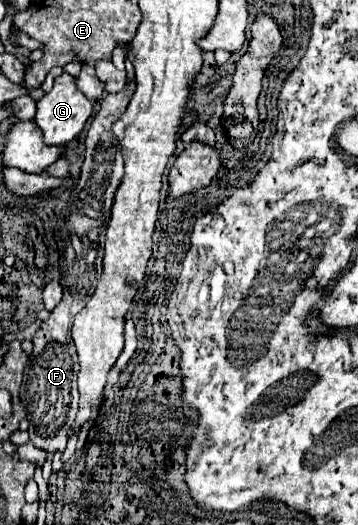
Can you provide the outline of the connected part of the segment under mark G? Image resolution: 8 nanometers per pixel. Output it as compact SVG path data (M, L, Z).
M63 72L59 78L55 78L53 90L49 94L45 94L39 102L37 102L37 114L35 114L35 122L37 126L43 130L43 140L45 144L57 144L63 146L67 142L71 142L85 126L85 122L89 120L91 112L93 112L93 102L89 98L83 96L83 92L79 92L77 80Z

